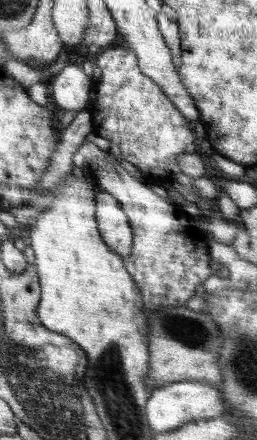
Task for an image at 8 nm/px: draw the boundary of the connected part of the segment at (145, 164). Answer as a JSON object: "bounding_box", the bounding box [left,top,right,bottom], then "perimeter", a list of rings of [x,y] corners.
{"bounding_box":[85,49,196,184],"perimeter":[[[130,49],[102,50],[95,63],[102,70],[85,111],[92,116],[94,131],[118,145],[124,163],[151,183],[166,184],[179,173],[178,156],[193,154],[196,134],[151,78],[142,74],[138,58]]]}

